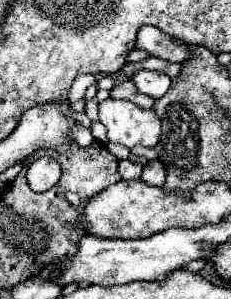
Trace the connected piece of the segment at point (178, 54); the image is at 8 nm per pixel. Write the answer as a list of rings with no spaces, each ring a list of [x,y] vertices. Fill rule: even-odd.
[[[143,26],[137,34],[135,40],[135,48],[137,50],[145,50],[151,56],[163,58],[167,62],[183,62],[189,56],[189,50],[185,48],[183,42],[175,42],[173,36],[163,34],[159,28],[155,26]]]

